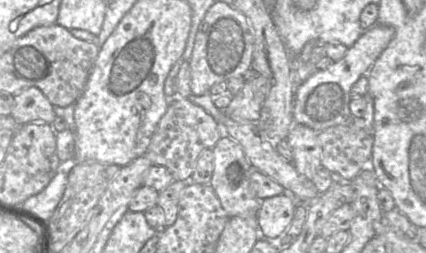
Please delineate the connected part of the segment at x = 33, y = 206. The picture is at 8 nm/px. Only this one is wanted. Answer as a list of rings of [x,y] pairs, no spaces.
[[[60,161],[58,171],[50,183],[41,192],[29,197],[20,205],[41,221],[48,221],[65,192],[70,164],[72,162]]]

